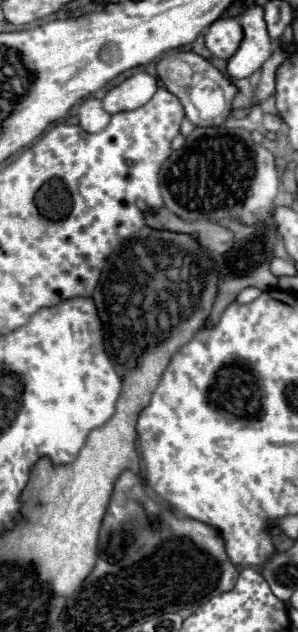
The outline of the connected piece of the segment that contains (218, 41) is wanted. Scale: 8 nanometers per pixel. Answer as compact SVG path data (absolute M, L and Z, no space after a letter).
M219 18L205 32L205 46L217 58L231 58L243 40L243 28L235 18Z

